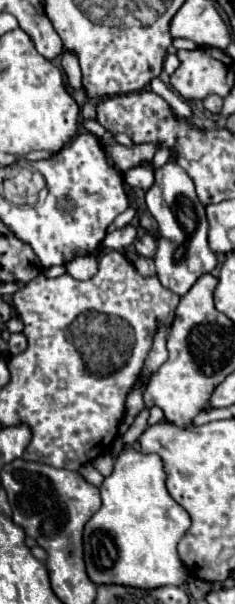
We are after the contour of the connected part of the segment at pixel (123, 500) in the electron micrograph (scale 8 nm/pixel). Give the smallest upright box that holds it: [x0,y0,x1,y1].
[83,438,191,588]

